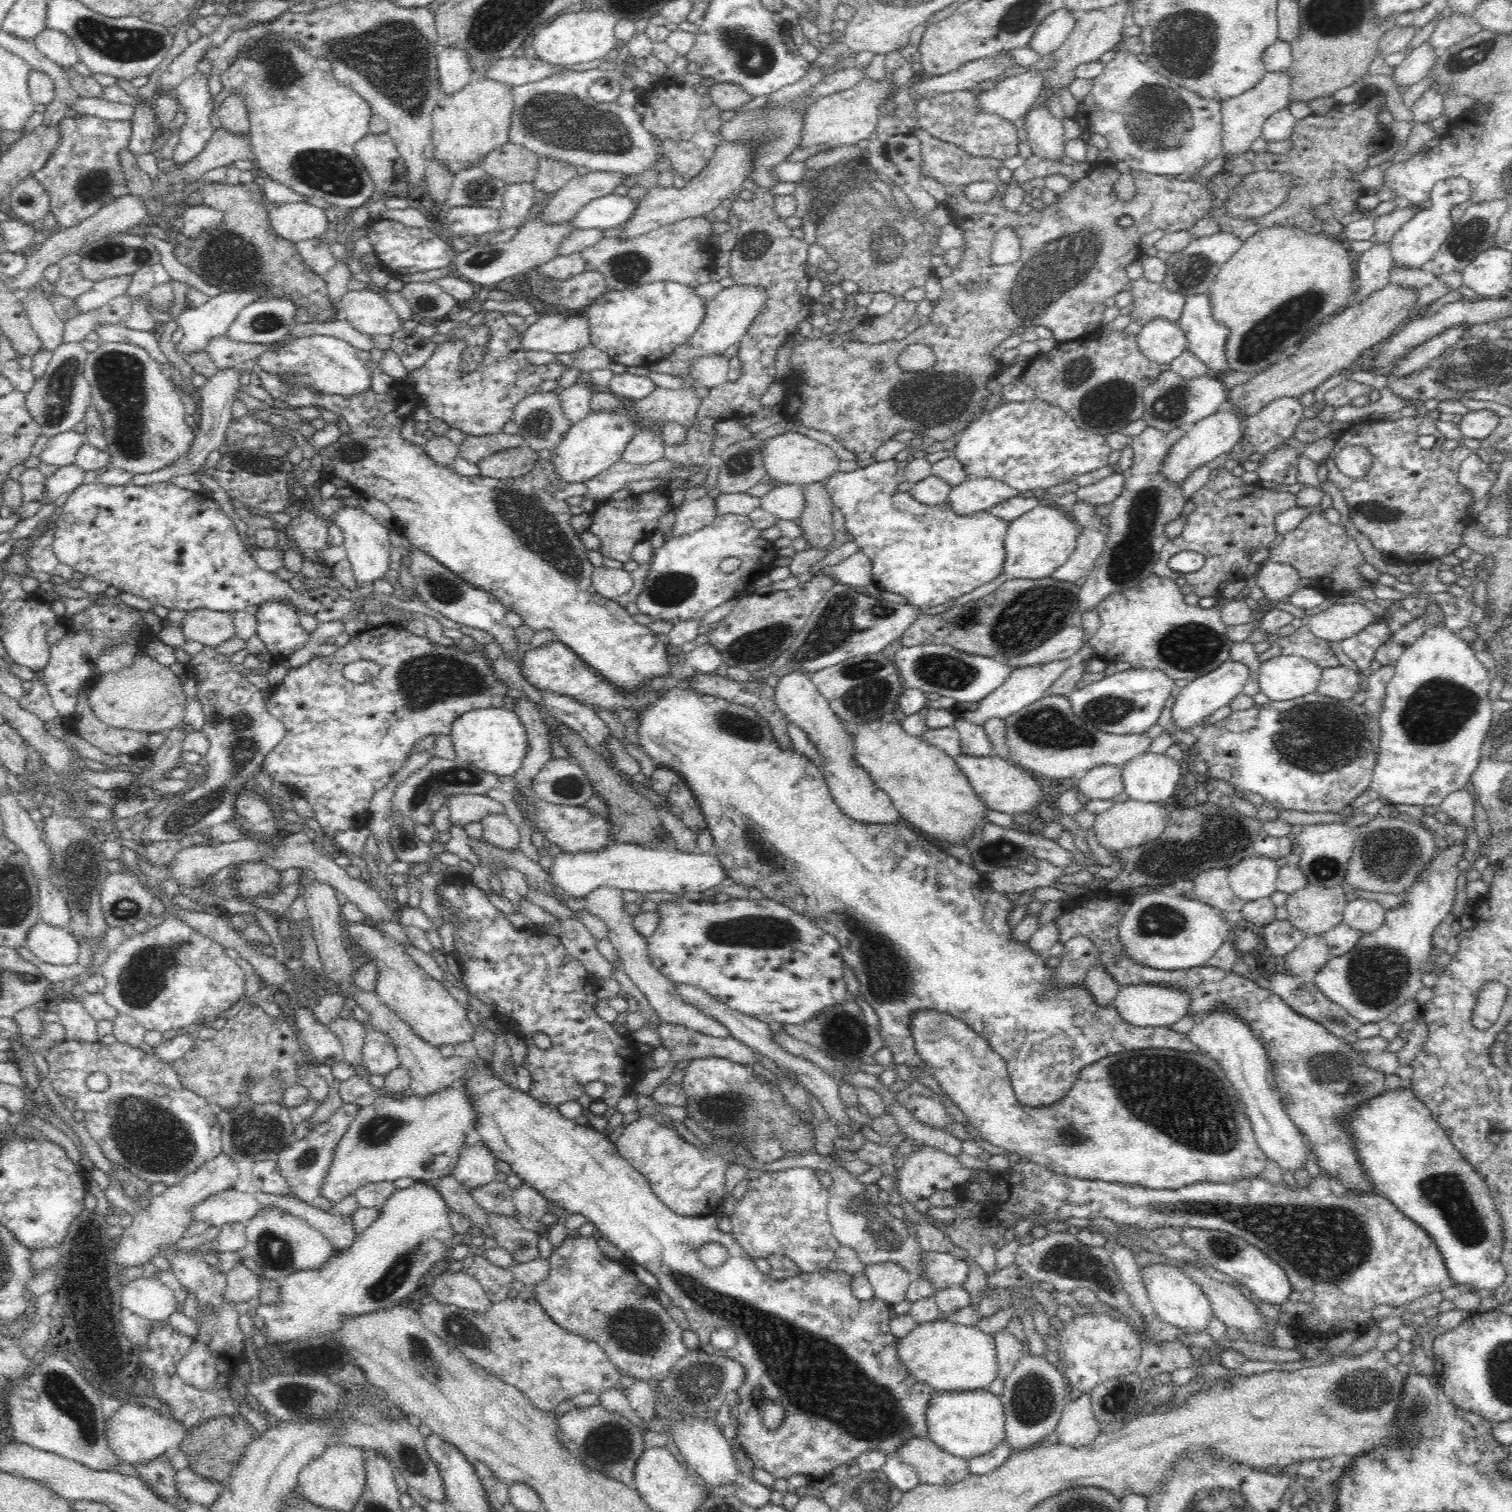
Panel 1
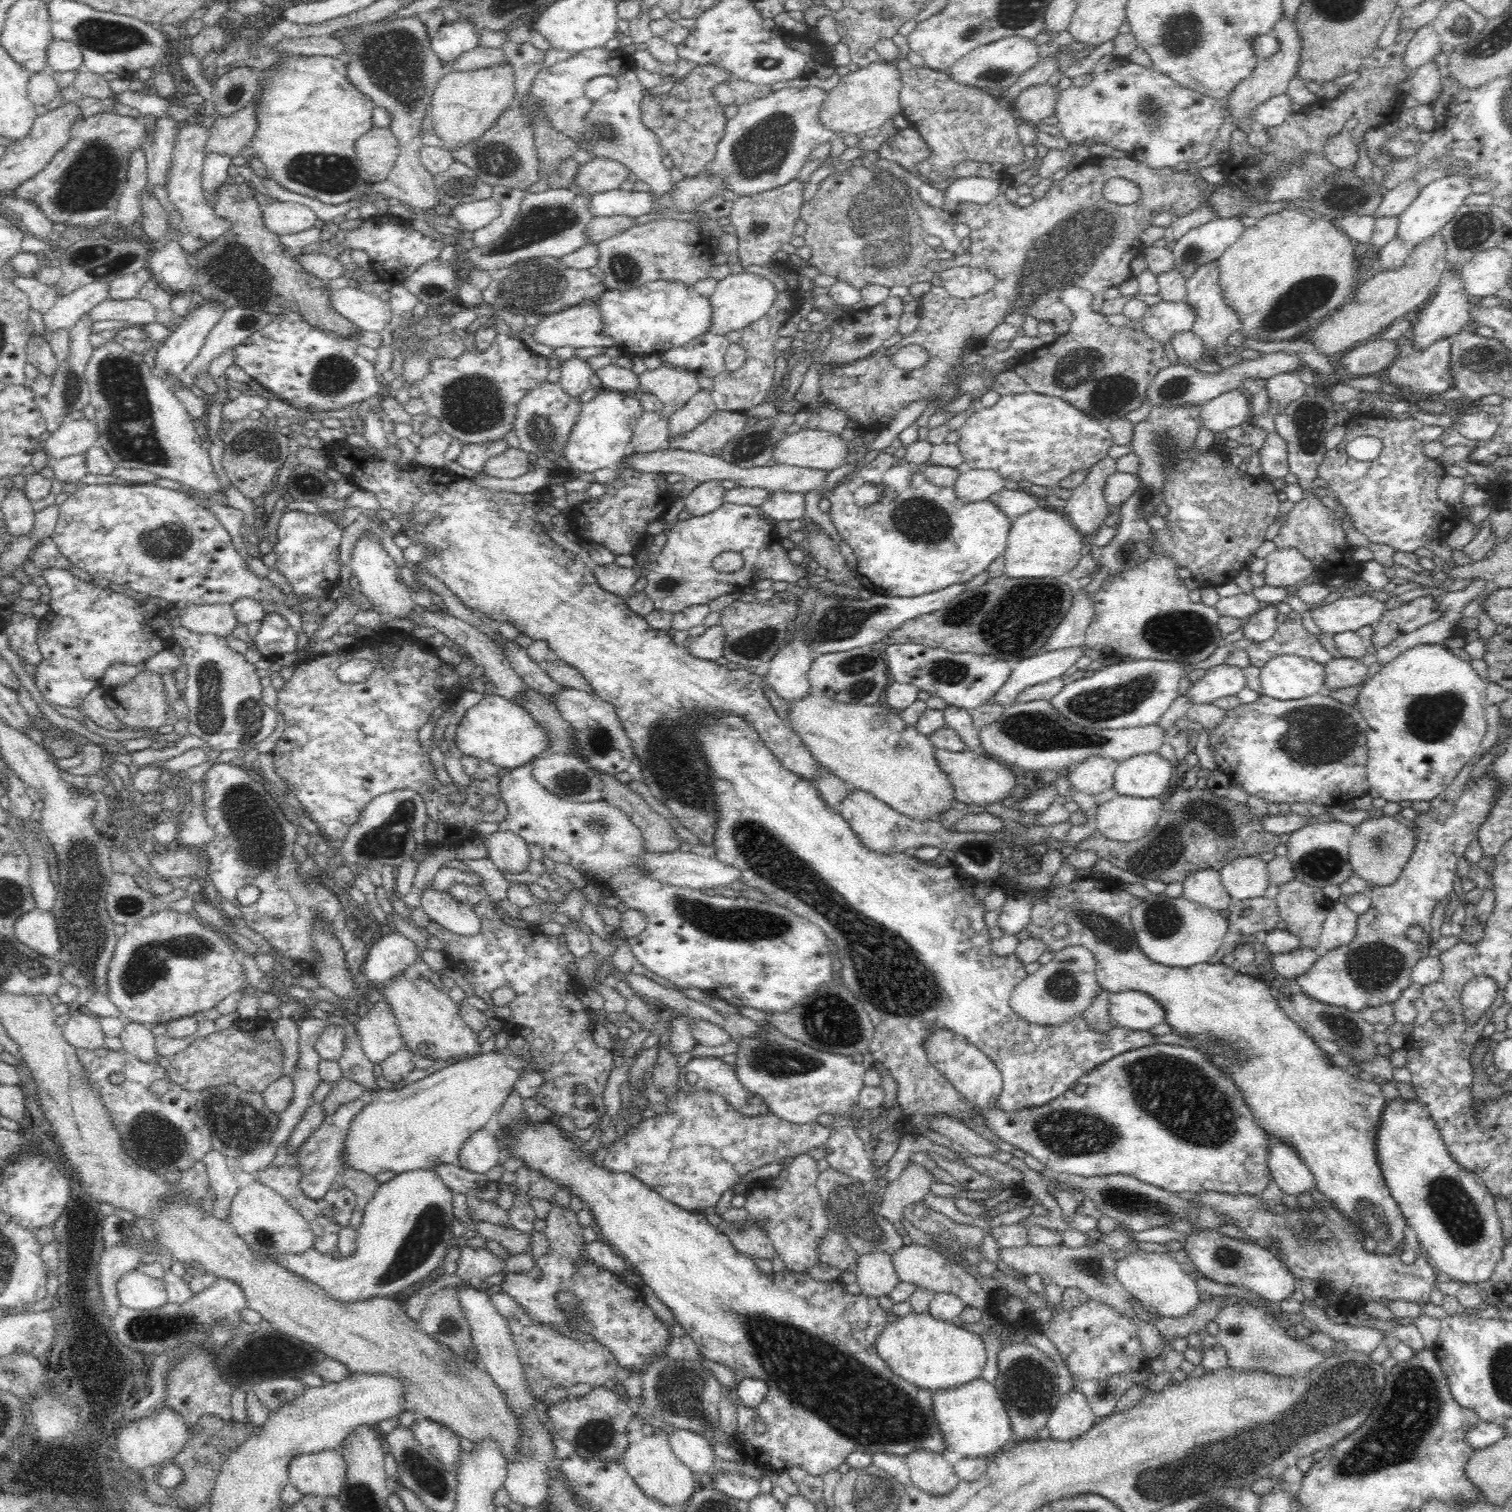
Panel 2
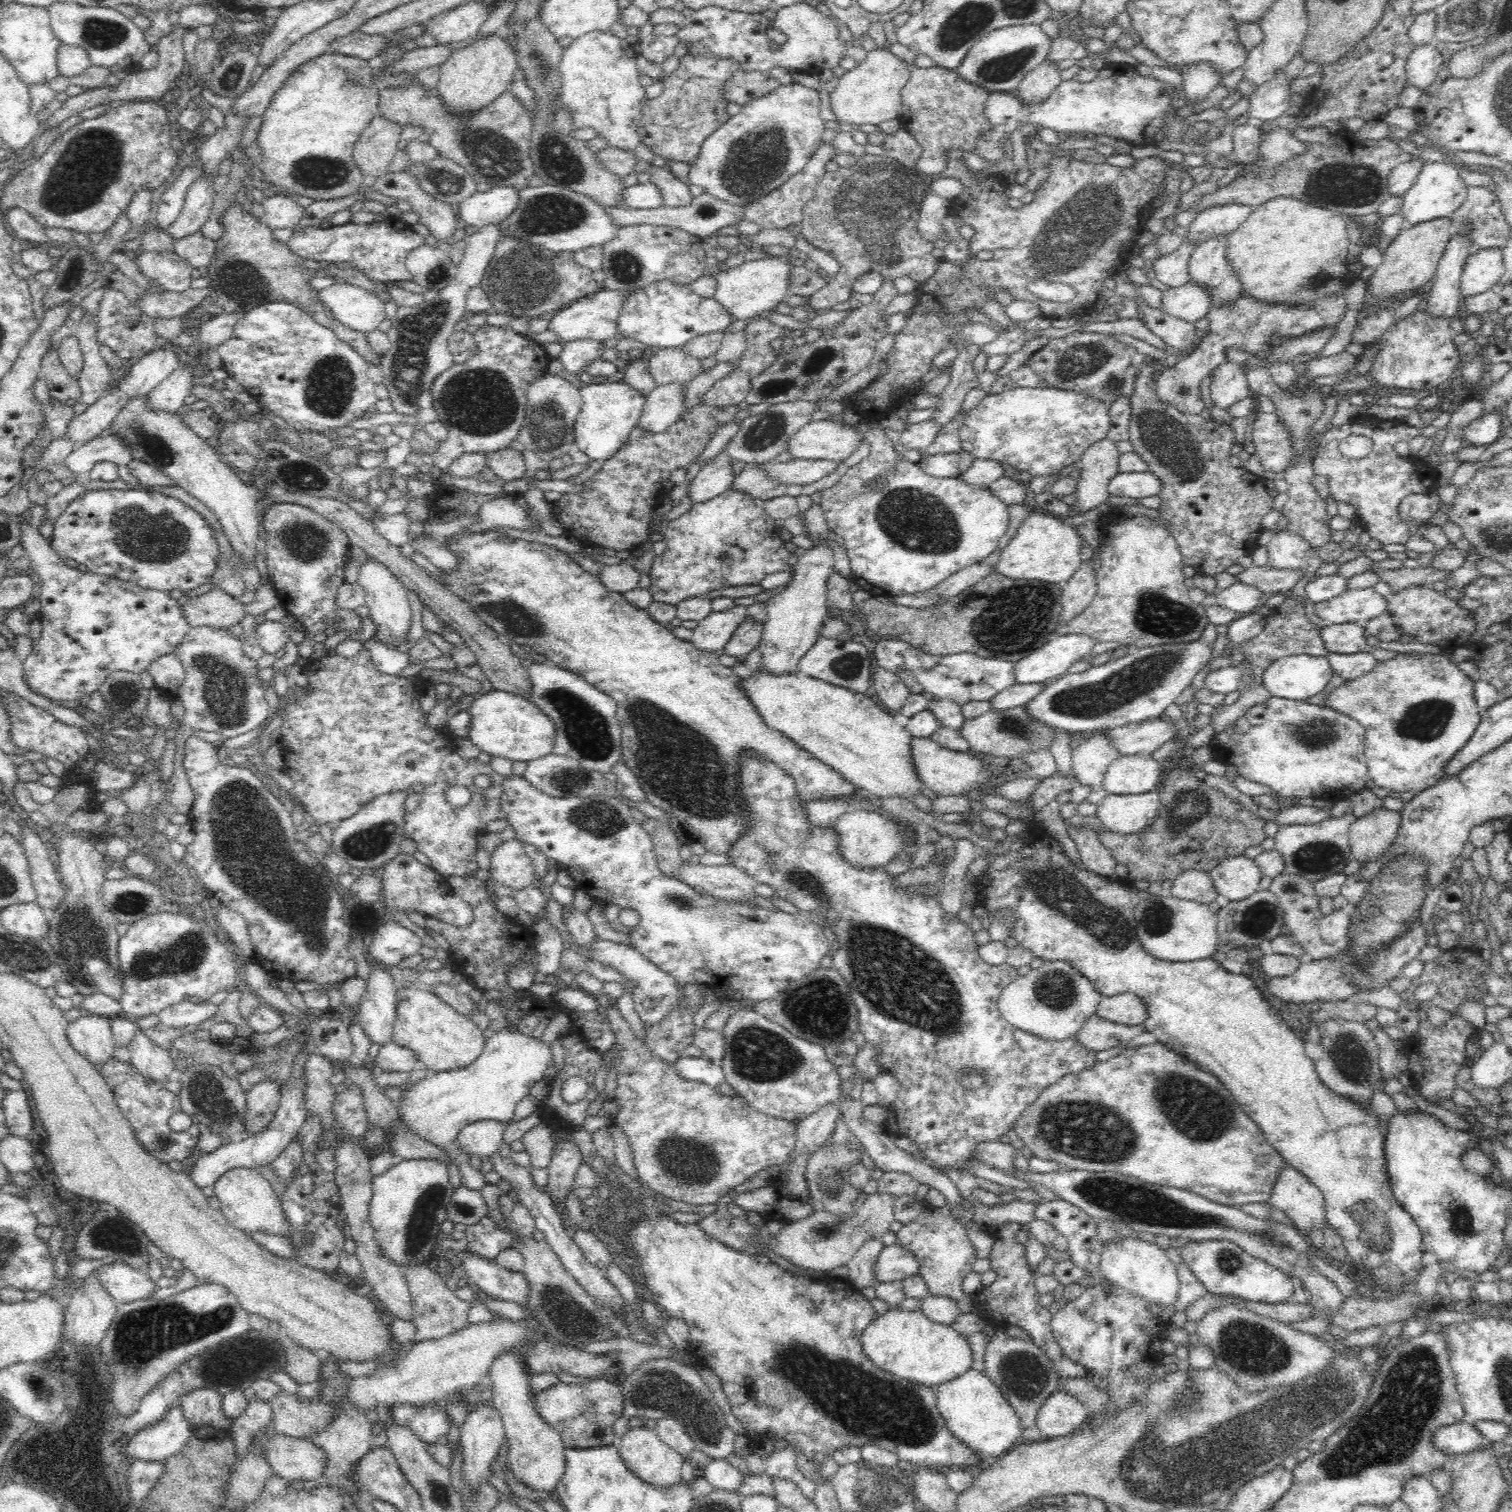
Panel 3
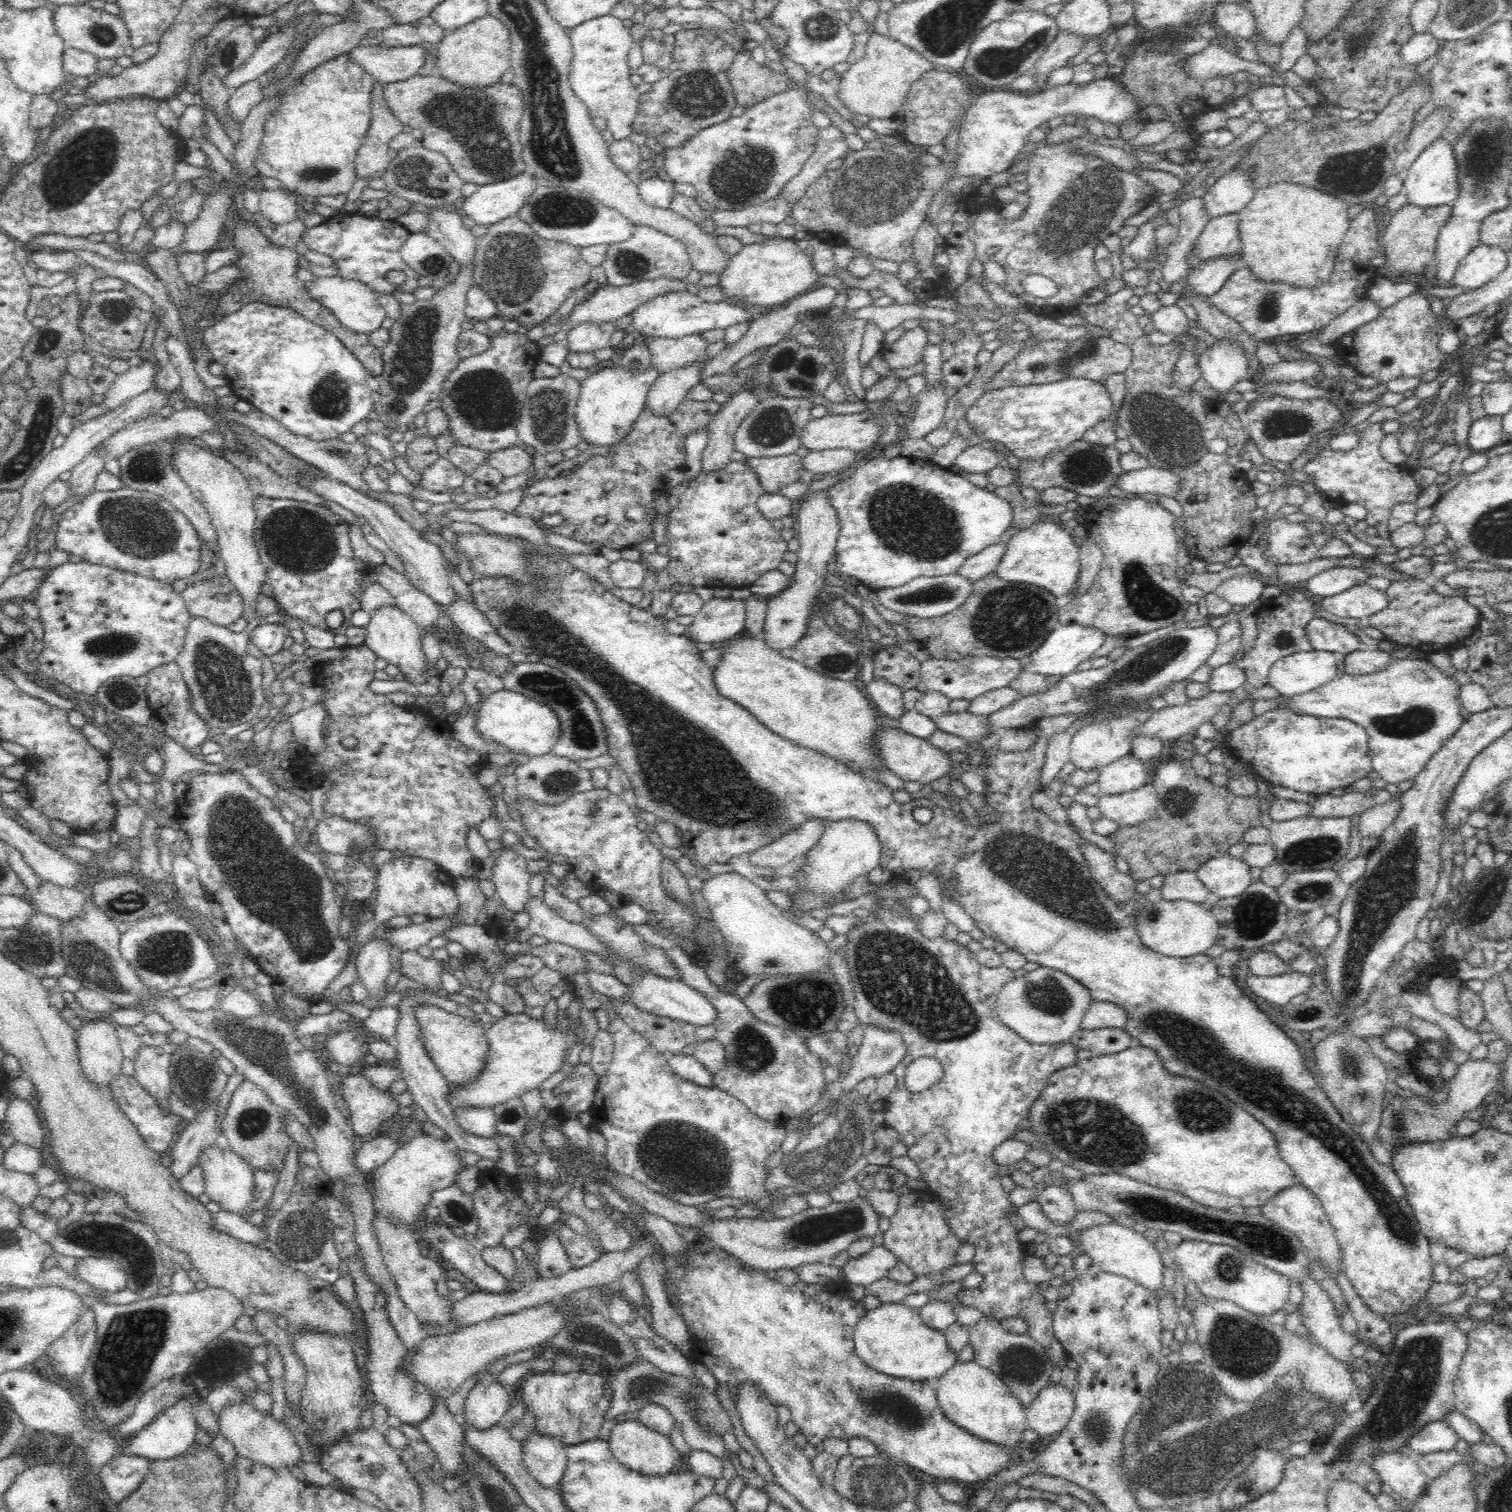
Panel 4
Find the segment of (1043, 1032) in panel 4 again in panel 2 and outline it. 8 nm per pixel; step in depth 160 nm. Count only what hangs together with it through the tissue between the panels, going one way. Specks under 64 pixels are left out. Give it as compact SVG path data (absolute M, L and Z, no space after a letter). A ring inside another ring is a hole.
M1070 945L1064 948L1064 952L1054 953L1051 962L1027 976L1014 990L1011 1005L1020 1017L1032 1023L1060 1025L1067 1022L1066 1019L1083 1014L1098 990L1097 963L1093 954L1080 945Z

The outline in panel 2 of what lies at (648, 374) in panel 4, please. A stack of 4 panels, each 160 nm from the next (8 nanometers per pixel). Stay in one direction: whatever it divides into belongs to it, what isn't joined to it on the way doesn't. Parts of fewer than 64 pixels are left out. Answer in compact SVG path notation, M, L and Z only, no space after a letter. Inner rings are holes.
M599 390L597 396L581 403L581 411L572 428L562 456L567 469L574 475L592 474L609 468L616 470L630 453L636 423L643 413L643 406L635 395Z

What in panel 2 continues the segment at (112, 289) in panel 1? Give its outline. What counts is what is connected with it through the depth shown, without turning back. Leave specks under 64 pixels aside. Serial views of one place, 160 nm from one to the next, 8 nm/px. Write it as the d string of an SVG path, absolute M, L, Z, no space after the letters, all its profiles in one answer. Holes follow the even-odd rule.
M110 281L94 282L78 288L75 292L58 299L43 315L46 330L52 332L56 328L72 328L80 317L108 299L110 299Z

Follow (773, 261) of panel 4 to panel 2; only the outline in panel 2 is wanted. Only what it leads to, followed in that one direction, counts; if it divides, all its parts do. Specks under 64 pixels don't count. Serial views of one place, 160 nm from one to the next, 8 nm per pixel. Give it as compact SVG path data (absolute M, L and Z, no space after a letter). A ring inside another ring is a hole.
M743 271L740 274L728 275L724 280L718 281L717 288L709 298L712 309L712 320L708 332L718 336L726 336L730 332L741 331L743 328L760 320L762 316L774 306L777 290L774 284L754 273Z

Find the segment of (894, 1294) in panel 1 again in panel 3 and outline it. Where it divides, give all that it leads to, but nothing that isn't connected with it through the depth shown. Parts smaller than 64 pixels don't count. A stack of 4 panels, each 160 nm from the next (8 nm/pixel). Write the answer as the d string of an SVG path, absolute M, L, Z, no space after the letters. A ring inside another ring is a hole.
M869 1239L864 1242L847 1264L849 1268L849 1279L858 1290L864 1288L876 1288L881 1282L877 1279L875 1266L879 1260L880 1253L885 1247L881 1240Z

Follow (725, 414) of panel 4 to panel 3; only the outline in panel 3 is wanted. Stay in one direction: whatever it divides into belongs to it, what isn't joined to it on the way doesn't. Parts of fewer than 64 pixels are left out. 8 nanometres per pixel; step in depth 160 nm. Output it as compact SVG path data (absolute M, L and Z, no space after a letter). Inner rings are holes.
M726 452L714 457L712 464L704 466L689 487L689 500L693 505L716 500L731 488L736 476Z

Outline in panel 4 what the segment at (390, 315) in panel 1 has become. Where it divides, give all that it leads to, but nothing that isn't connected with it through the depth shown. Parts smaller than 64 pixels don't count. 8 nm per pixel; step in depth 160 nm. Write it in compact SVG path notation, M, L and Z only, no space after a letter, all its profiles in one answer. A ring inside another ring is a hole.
M317 277L314 282L306 282L310 297L317 300L323 308L327 308L348 330L369 335L385 326L387 314L382 308L380 299L366 284L358 280L338 277Z

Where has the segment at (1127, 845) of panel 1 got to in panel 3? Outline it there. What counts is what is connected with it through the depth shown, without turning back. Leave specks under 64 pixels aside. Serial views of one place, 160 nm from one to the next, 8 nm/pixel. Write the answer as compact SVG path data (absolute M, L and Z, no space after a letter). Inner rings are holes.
M1159 790L1135 795L1109 794L1097 805L1095 816L1098 817L1104 831L1122 836L1142 832L1158 815L1161 805Z

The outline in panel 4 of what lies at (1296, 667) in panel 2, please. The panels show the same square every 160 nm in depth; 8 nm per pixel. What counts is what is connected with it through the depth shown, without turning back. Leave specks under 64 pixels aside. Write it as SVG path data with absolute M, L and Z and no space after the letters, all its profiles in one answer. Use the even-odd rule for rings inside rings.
M1312 649L1277 660L1270 668L1268 685L1279 696L1293 697L1312 692L1336 678L1334 653Z

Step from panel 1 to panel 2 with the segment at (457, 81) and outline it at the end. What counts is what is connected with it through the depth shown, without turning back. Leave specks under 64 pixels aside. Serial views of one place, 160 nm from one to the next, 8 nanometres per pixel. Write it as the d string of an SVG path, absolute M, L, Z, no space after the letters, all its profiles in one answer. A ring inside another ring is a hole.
M463 22L443 23L435 37L431 38L431 50L439 62L445 68L449 68L451 72L454 62L462 54L474 50L474 47L479 43L479 38L477 38L472 24L463 24Z

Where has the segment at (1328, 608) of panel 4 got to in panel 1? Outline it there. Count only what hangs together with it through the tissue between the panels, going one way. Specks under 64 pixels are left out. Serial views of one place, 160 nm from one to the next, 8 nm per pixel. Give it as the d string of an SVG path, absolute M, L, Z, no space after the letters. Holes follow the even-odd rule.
M1334 604L1314 611L1306 626L1316 638L1342 642L1375 624L1376 616L1363 604Z

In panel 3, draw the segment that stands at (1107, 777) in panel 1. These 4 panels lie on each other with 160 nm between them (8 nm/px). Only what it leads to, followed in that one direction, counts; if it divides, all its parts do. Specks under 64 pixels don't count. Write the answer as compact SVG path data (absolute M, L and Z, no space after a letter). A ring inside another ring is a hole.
M1098 731L1072 748L1072 776L1078 785L1089 786L1091 790L1102 789L1105 774L1118 758L1110 739Z

